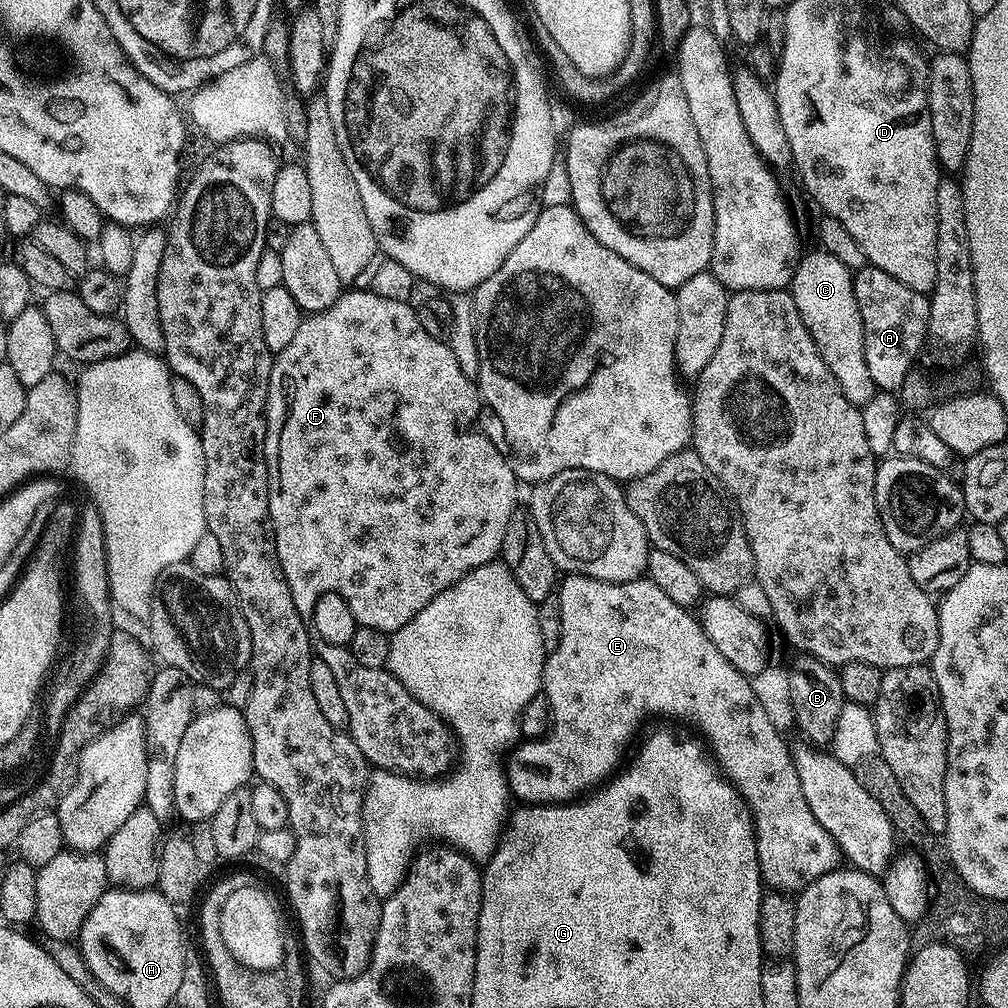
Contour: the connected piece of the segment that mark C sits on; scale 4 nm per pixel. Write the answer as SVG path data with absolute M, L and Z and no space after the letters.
M805 251L796 265L790 285L794 306L798 306L798 314L806 330L810 330L810 338L814 338L814 346L818 346L818 354L822 354L822 362L826 362L826 366L830 366L830 374L838 378L842 394L846 394L852 404L863 406L870 402L878 389L866 366L862 314L858 314L858 298L854 298L852 285L854 272L842 266L834 254L815 251Z

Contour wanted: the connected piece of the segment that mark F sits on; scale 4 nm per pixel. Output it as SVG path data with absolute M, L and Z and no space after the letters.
M371 290L356 291L360 292L341 291L329 308L305 315L290 346L275 353L270 370L268 425L264 439L264 457L268 463L268 513L272 519L272 535L276 537L278 562L286 574L290 594L294 594L294 606L298 606L298 614L302 614L306 622L311 621L314 606L322 594L336 592L342 599L360 596L360 592L368 588L368 584L364 584L364 580L368 580L364 568L384 568L384 596L412 600L412 608L422 610L426 602L442 594L442 590L458 582L470 570L491 564L501 555L507 524L518 508L518 481L509 457L496 449L494 441L472 429L472 423L482 409L482 397L473 377L462 374L462 366L458 366L444 340L422 330L422 322L418 322L416 308L411 303L382 298Z

